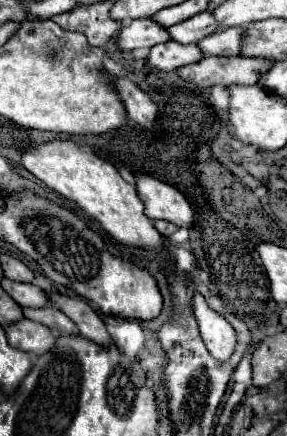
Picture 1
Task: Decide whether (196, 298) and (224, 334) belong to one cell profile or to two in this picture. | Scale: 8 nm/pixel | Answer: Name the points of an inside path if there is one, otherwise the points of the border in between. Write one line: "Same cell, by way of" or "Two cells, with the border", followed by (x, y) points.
Same cell, by way of (224, 329)

